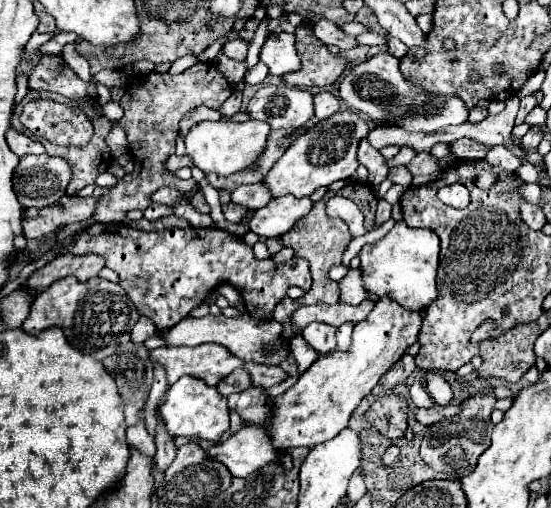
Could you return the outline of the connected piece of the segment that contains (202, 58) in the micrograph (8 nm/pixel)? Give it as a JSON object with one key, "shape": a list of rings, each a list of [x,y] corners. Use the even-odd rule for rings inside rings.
{"shape":[[[227,35],[220,37],[212,45],[210,45],[206,51],[203,51],[197,56],[199,61],[203,63],[213,62],[226,41]]]}

